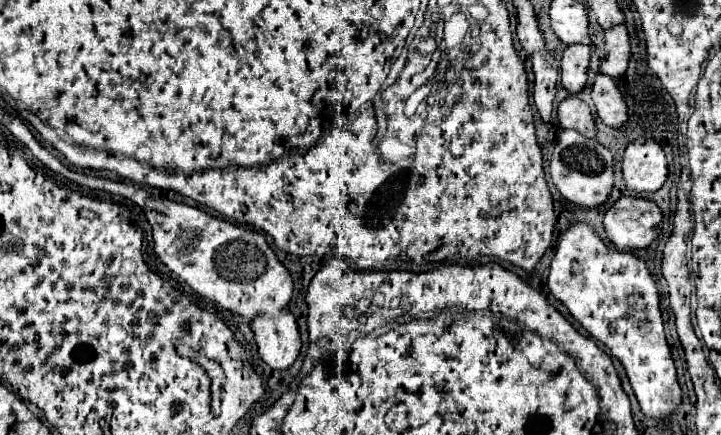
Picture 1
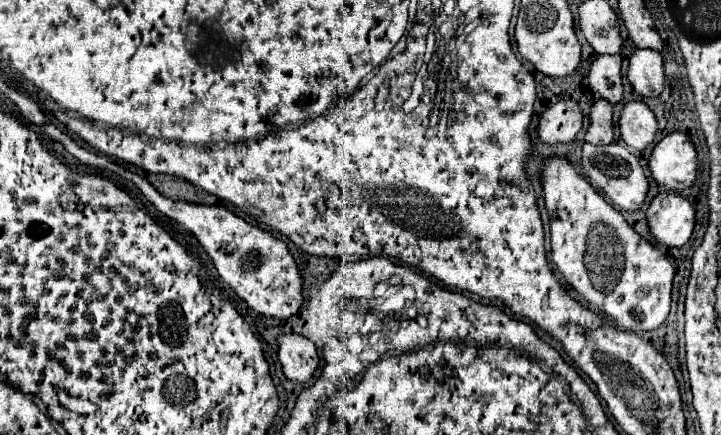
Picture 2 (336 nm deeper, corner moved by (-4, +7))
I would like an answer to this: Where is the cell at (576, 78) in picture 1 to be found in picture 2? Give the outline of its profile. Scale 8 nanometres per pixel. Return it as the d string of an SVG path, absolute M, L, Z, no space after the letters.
M601 54L591 64L587 74L589 88L595 90L601 98L611 104L621 102L623 86L621 86L621 54Z

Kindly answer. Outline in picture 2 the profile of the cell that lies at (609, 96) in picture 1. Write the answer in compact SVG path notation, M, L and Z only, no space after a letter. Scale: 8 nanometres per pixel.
M639 100L625 102L619 118L619 132L621 138L627 142L627 146L643 150L647 144L653 142L657 134L655 114L649 110L645 102Z

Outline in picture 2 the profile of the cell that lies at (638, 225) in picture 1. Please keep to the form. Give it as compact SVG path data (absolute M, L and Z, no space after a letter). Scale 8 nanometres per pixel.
M659 192L647 208L651 236L665 246L683 246L695 226L695 210L689 200L677 192Z

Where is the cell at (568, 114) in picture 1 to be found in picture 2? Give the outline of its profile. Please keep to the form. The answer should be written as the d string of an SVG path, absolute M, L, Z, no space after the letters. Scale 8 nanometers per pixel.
M603 98L591 106L591 124L585 134L585 142L589 144L613 142L613 108Z

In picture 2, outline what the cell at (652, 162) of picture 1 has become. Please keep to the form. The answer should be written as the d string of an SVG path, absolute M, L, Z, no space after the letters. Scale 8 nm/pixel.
M683 132L663 136L649 156L649 170L653 180L667 190L679 192L695 182L697 152Z

